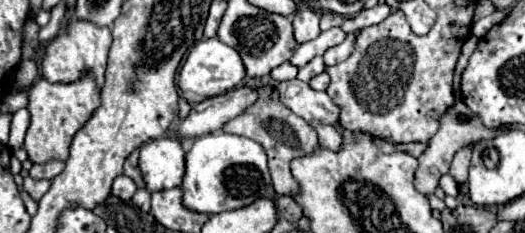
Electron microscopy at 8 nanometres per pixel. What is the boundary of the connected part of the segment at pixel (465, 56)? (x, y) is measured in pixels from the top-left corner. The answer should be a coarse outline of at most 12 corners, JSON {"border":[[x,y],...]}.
{"border":[[479,39],[463,43],[455,103],[419,157],[415,187],[429,195],[457,151],[507,127],[485,127],[459,95],[461,73]]}

